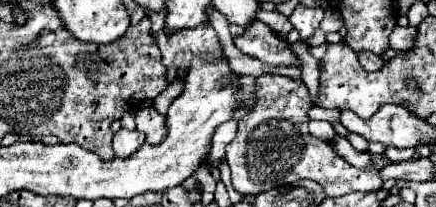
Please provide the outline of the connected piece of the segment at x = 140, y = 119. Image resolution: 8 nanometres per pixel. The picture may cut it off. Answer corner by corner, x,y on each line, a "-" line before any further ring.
143,107
135,113
135,121
137,121
137,131
145,133
147,143
149,145
157,145
159,141
165,139
165,117
159,115
153,107

